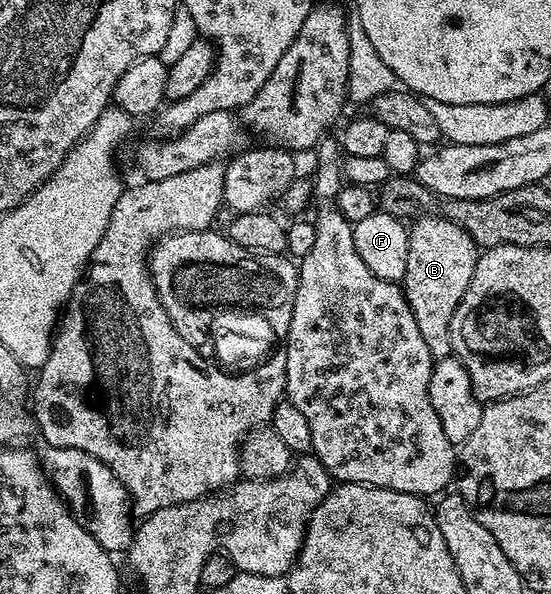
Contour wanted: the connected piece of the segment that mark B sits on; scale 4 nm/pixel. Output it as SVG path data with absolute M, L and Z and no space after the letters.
M423 214L409 225L408 266L400 287L406 294L416 327L428 344L430 355L441 358L451 355L452 314L456 314L456 306L460 306L468 282L472 282L472 270L476 270L480 249L459 224L444 219L441 214L430 215Z

